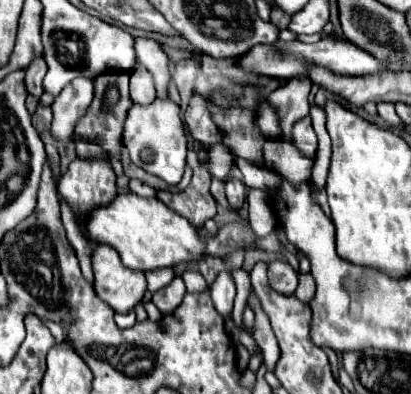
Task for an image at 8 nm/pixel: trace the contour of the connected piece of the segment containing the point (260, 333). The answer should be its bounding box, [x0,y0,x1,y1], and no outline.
[247,293,279,371]

